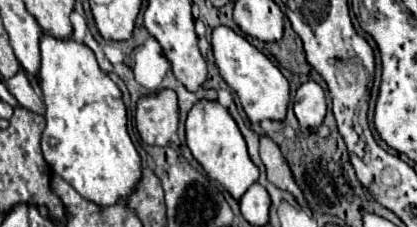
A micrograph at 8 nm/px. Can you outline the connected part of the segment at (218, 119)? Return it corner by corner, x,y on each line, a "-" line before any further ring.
198,101
186,119
186,141
194,159
204,167
210,179
218,181
234,199
240,199
242,193
258,181
258,167
252,163
246,151
246,141
228,113
218,101

